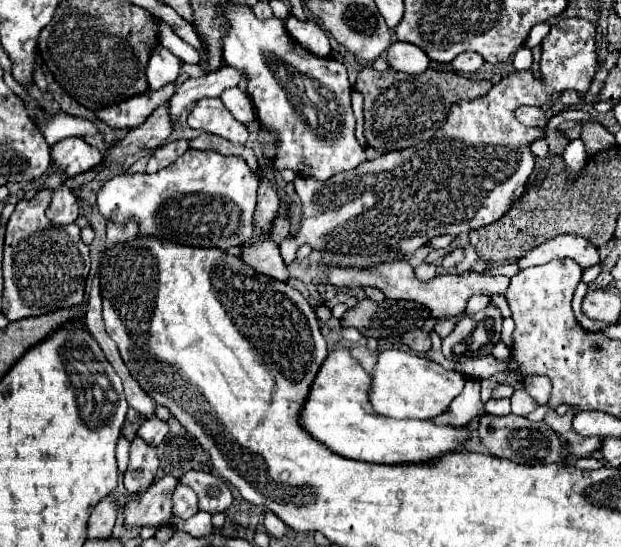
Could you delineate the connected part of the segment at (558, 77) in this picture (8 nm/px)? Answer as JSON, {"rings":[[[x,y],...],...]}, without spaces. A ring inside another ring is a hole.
{"rings":[[[564,18],[556,24],[550,26],[550,34],[542,40],[542,60],[540,60],[540,76],[536,78],[532,72],[519,72],[515,71],[512,74],[508,74],[506,78],[502,78],[498,84],[494,84],[488,94],[484,94],[482,98],[478,100],[458,100],[448,118],[446,118],[446,124],[434,134],[434,138],[426,140],[426,142],[420,142],[418,146],[414,148],[406,148],[406,150],[398,150],[398,152],[388,152],[372,162],[362,162],[362,166],[358,166],[356,170],[348,170],[346,174],[336,174],[334,178],[326,180],[326,182],[318,182],[314,178],[296,178],[294,184],[296,184],[296,192],[302,200],[302,208],[304,208],[304,216],[302,216],[302,226],[300,226],[300,232],[296,236],[290,236],[286,242],[282,242],[280,246],[280,254],[286,265],[289,265],[296,258],[298,248],[306,242],[310,244],[312,248],[328,248],[328,250],[338,250],[338,252],[346,252],[346,254],[364,254],[364,256],[370,256],[370,254],[380,254],[380,252],[388,252],[388,250],[394,250],[394,252],[402,252],[402,254],[412,254],[416,252],[420,246],[424,246],[428,240],[436,238],[436,236],[442,236],[442,234],[464,234],[468,230],[476,230],[476,228],[482,228],[482,226],[488,226],[496,220],[500,220],[508,210],[510,206],[526,192],[526,182],[534,170],[534,154],[530,150],[530,144],[538,138],[544,138],[544,130],[540,128],[526,128],[522,122],[516,120],[514,116],[514,110],[520,108],[520,106],[535,106],[541,107],[548,101],[550,96],[554,92],[564,92],[564,90],[576,90],[578,94],[584,94],[590,90],[590,84],[592,84],[592,78],[594,74],[600,70],[600,60],[598,60],[598,54],[596,54],[596,24],[590,22],[590,20],[584,20],[584,18]]]}

